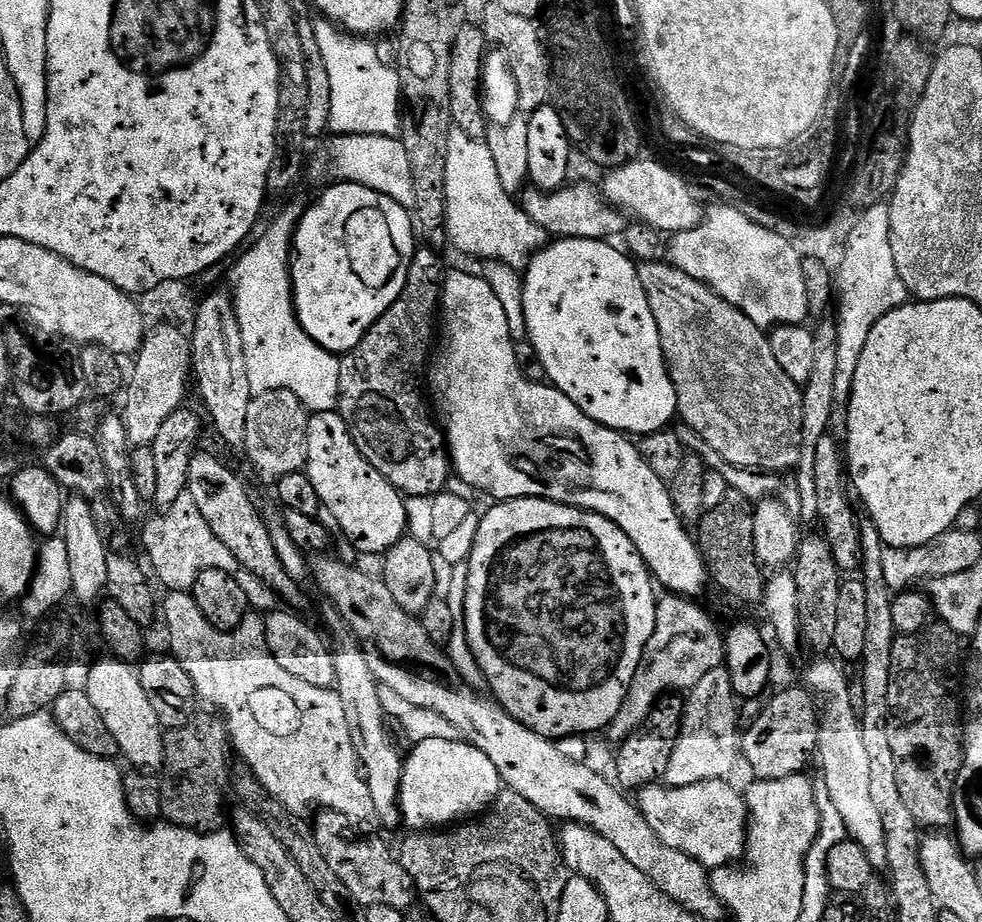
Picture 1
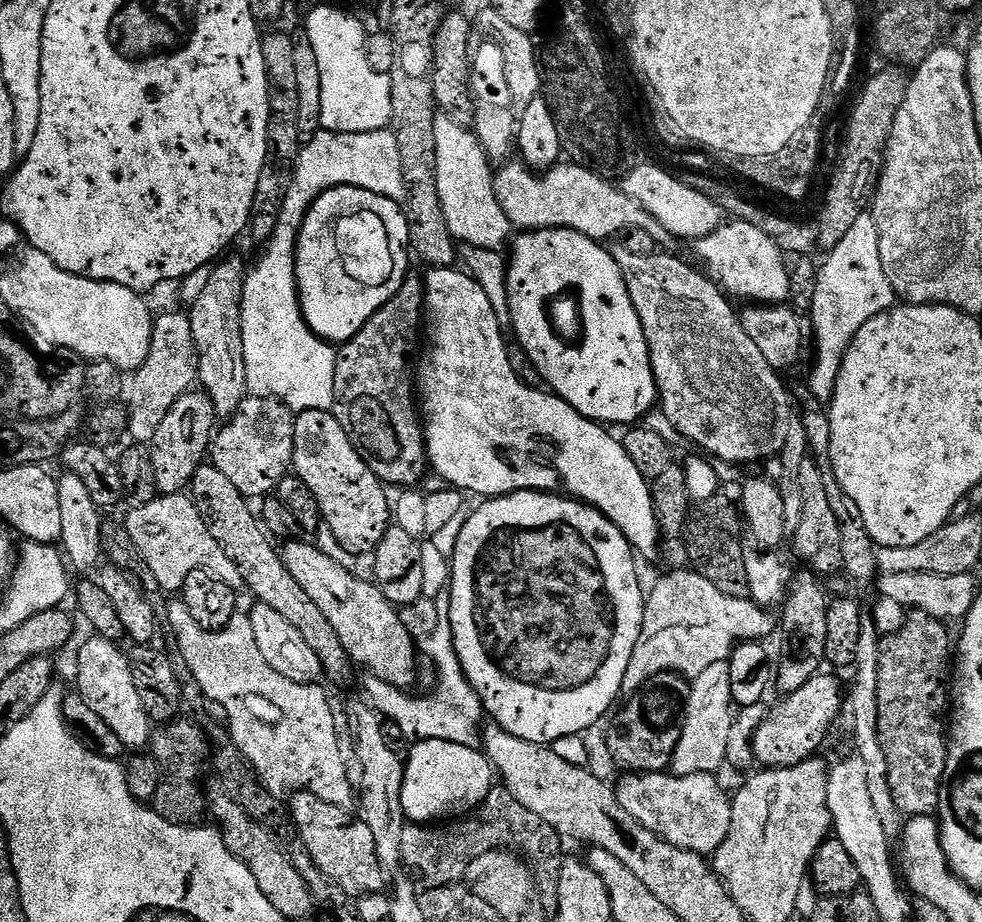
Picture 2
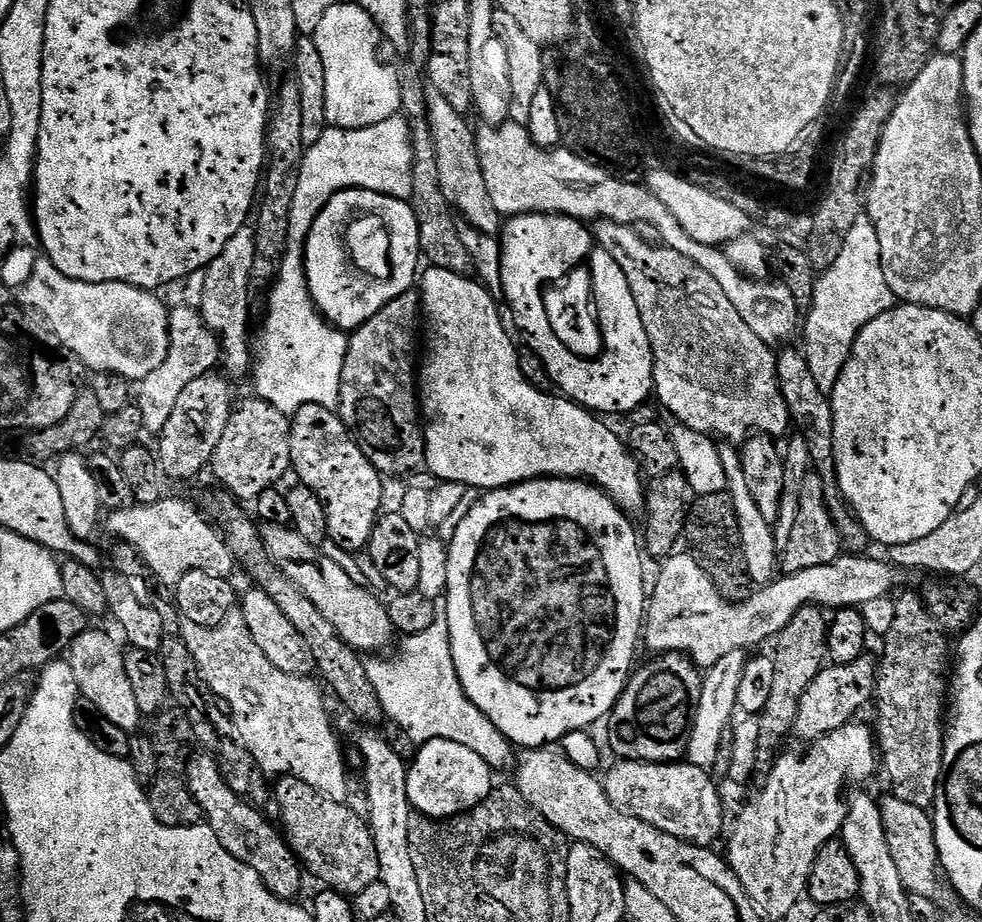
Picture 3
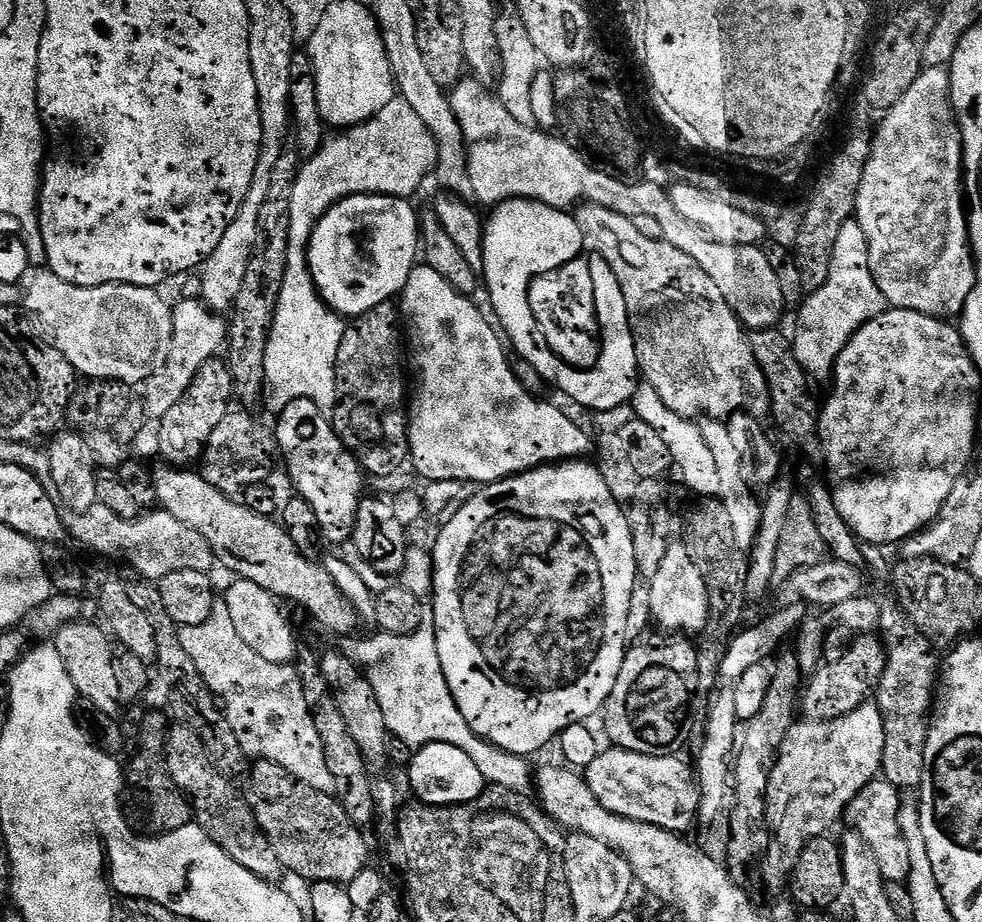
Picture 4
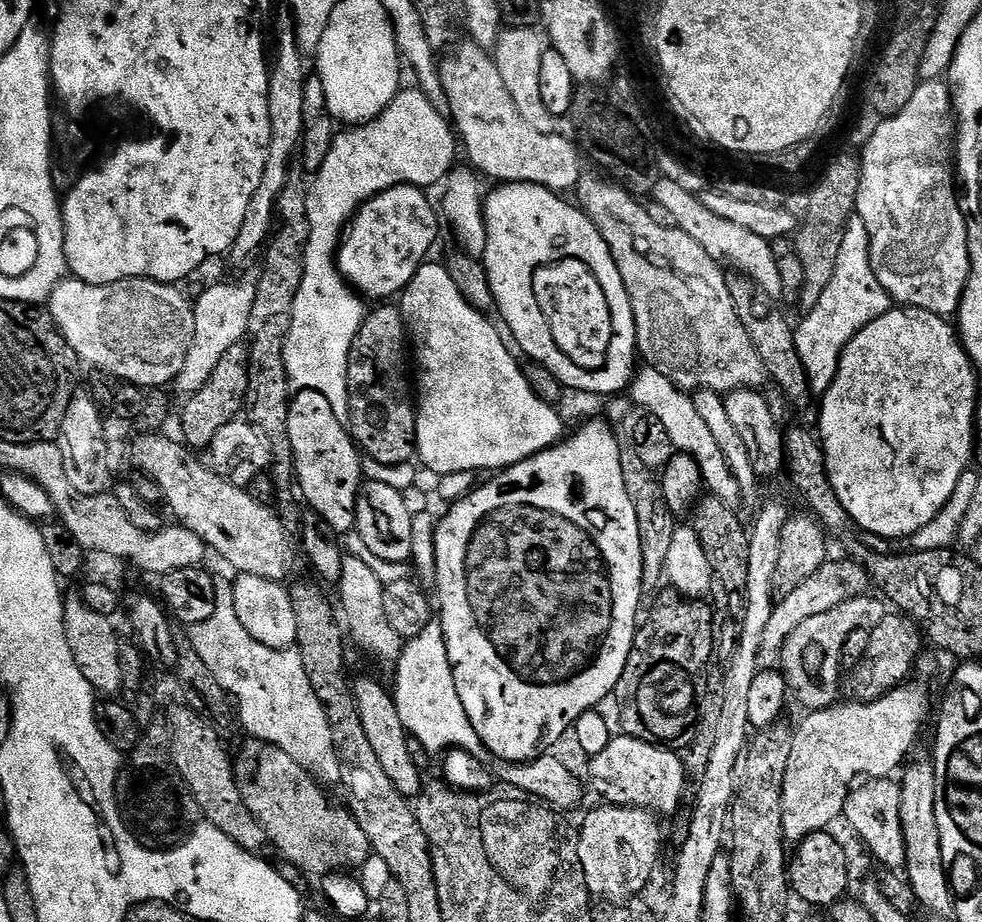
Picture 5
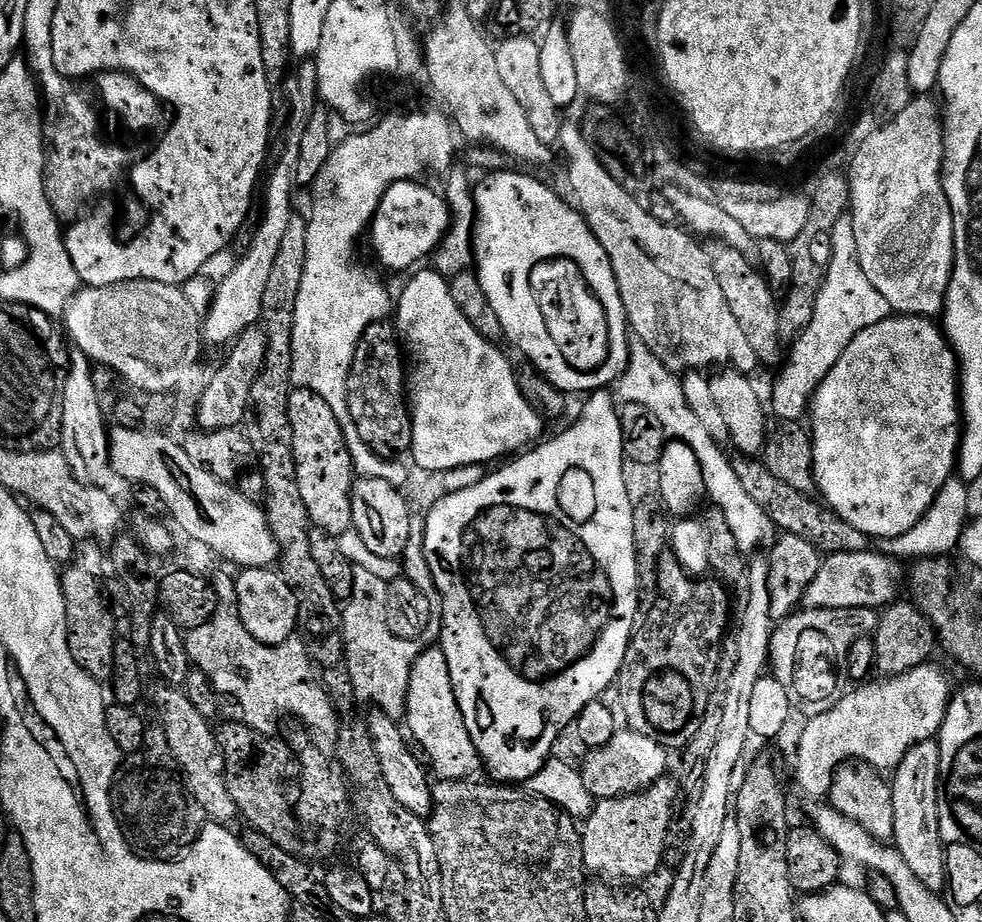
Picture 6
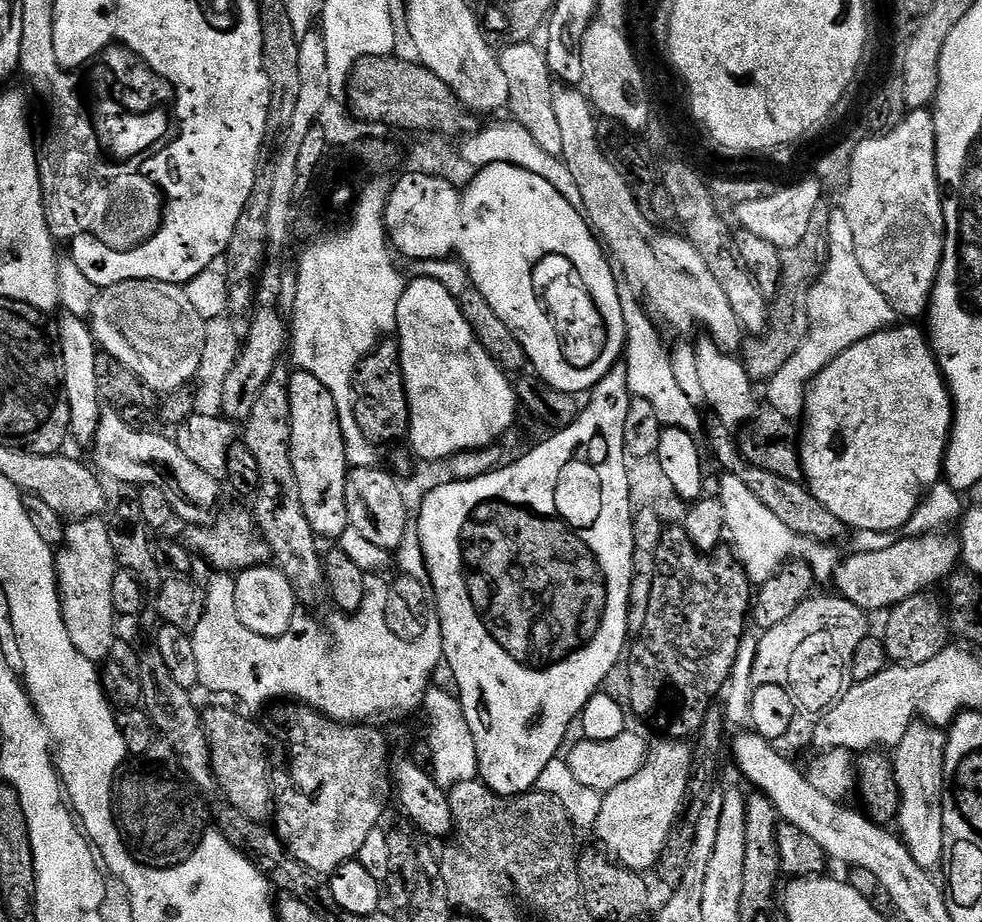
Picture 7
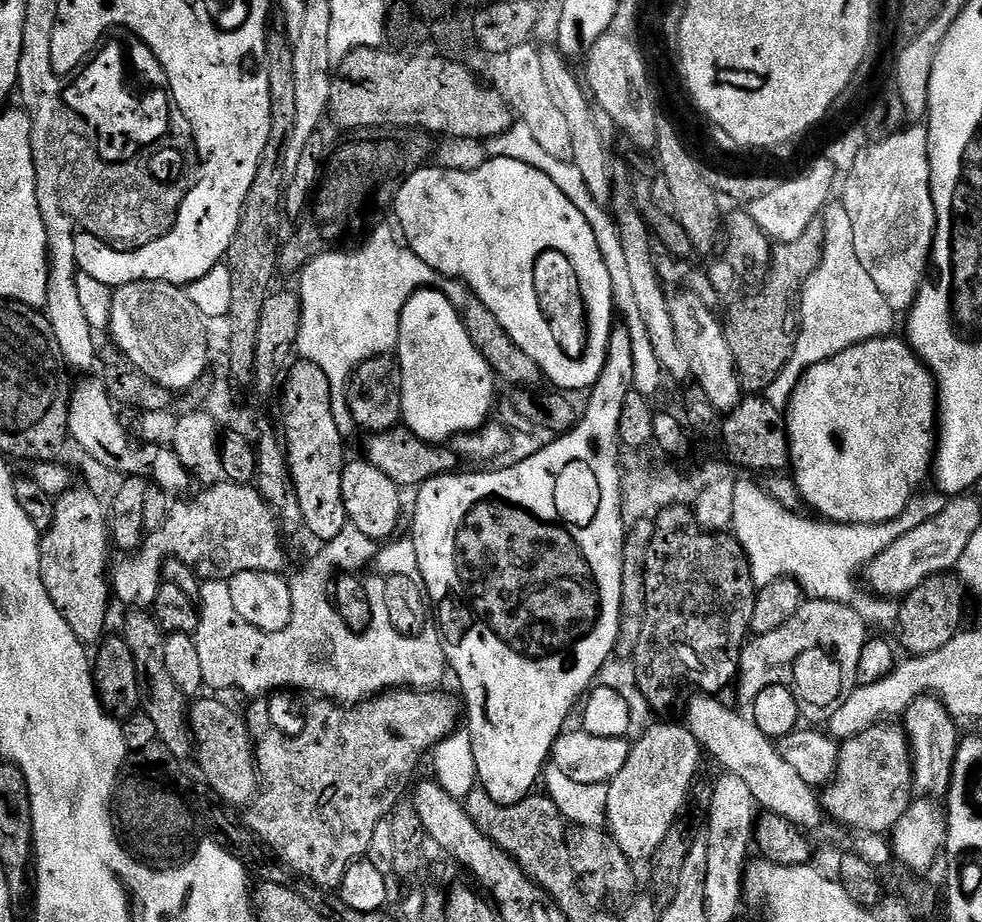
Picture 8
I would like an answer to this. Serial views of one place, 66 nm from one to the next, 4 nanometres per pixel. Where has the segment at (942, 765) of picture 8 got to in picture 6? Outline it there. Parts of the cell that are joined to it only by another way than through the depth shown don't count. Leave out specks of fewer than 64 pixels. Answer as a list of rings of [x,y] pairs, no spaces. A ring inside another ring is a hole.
[[[935,739],[923,740],[903,756],[902,762],[894,769],[894,778],[892,777],[890,782],[894,798],[894,846],[902,854],[906,866],[917,875],[918,880],[937,894],[947,885],[944,844],[941,841],[941,826],[938,822],[940,774],[940,745]]]

